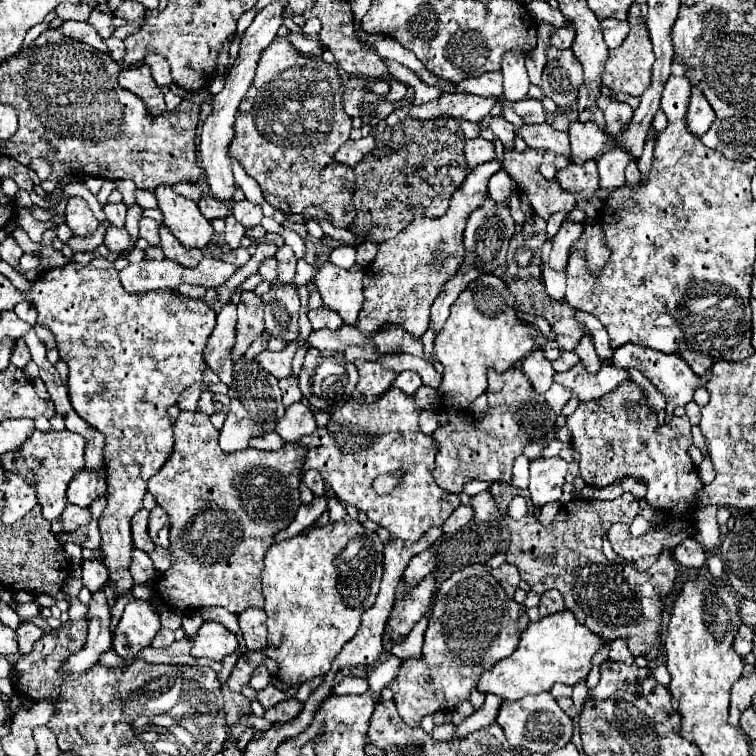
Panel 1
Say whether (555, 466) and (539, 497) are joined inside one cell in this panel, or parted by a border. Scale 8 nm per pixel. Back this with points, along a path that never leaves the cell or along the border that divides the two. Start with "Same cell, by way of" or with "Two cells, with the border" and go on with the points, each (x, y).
Same cell, by way of (542, 482)

